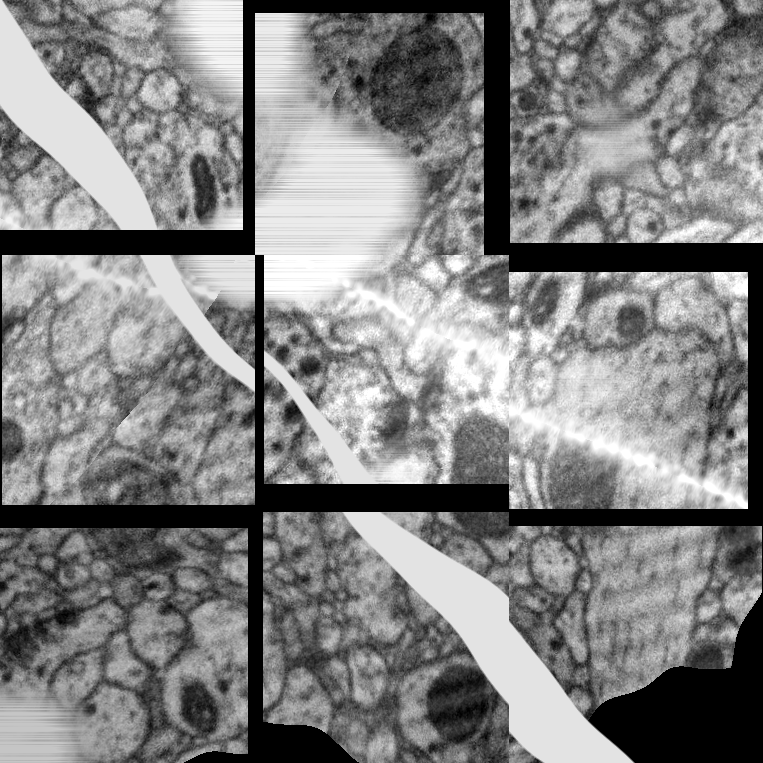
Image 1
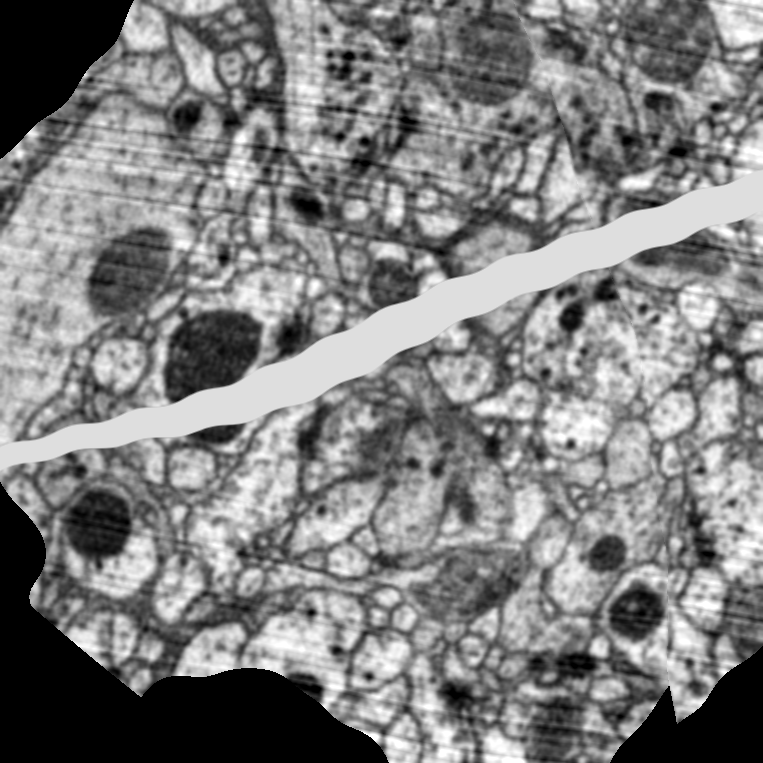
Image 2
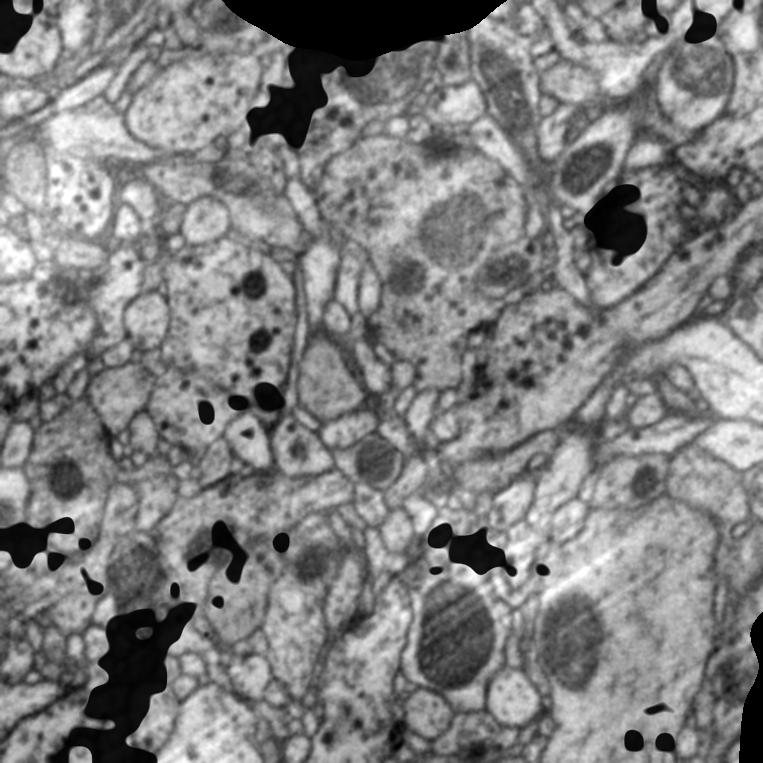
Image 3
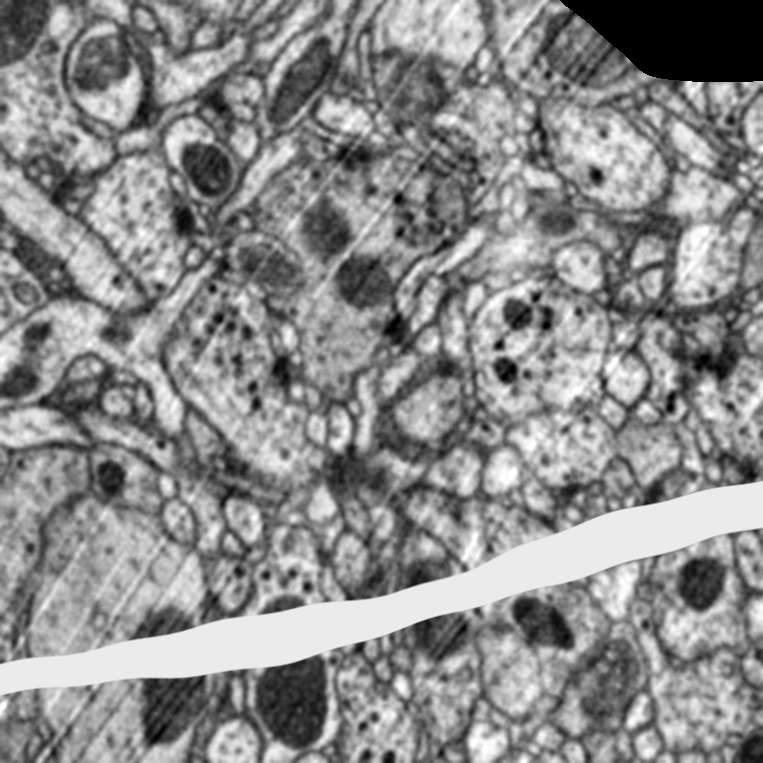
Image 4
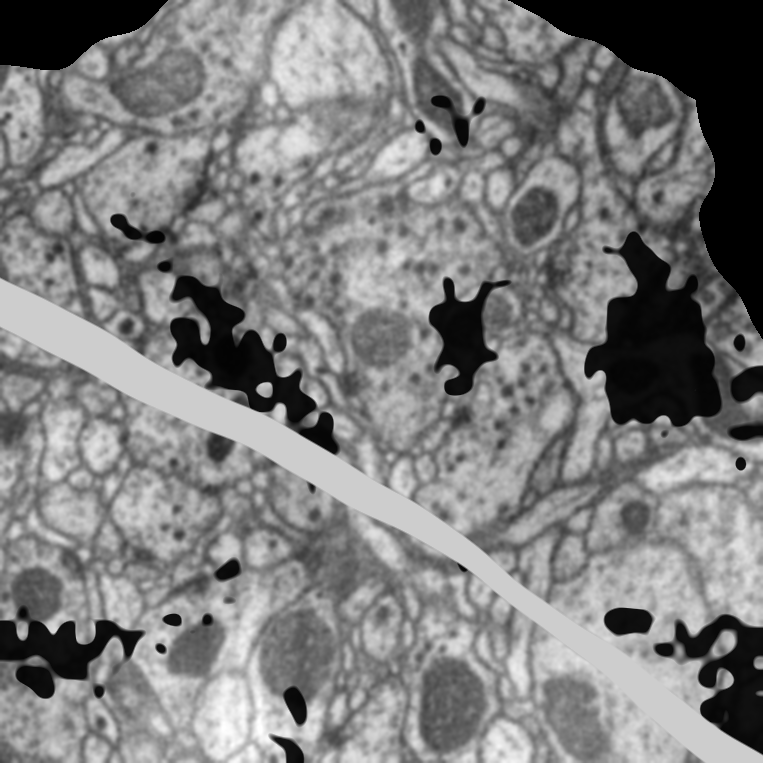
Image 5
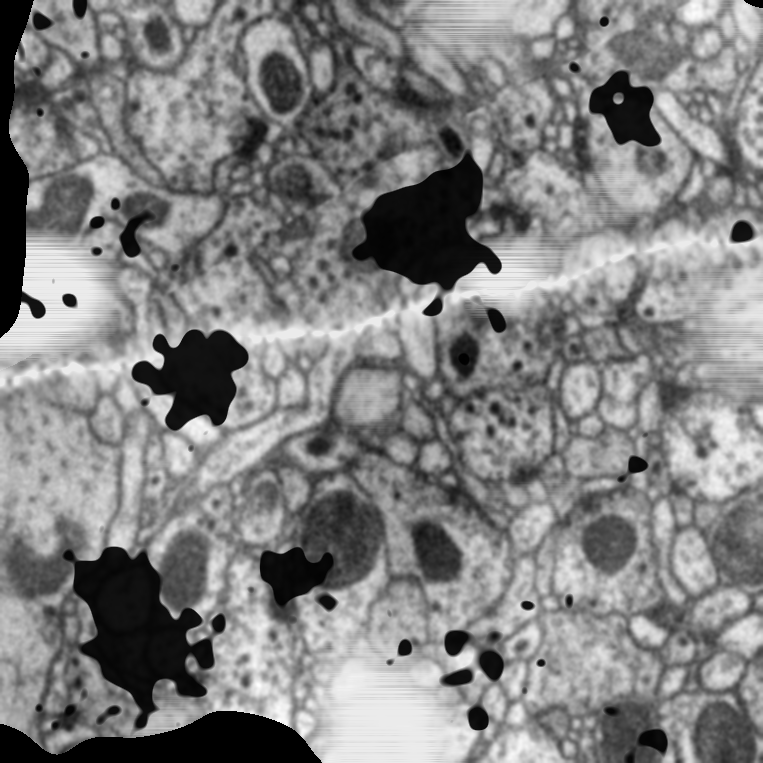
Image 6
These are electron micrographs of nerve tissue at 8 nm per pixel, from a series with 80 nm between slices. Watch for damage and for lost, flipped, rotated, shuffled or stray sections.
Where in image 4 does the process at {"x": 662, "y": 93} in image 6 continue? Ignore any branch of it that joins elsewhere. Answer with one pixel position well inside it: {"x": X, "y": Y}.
{"x": 686, "y": 141}

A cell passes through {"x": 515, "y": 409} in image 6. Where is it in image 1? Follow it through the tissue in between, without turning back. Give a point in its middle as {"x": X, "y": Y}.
{"x": 146, "y": 340}

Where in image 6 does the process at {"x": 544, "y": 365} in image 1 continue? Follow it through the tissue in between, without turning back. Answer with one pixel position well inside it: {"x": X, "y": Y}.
{"x": 107, "y": 424}

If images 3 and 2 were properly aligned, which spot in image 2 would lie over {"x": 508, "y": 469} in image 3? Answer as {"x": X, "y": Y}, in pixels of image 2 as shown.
{"x": 286, "y": 197}

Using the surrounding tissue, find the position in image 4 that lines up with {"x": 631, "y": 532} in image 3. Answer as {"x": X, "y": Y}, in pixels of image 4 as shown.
{"x": 119, "y": 529}

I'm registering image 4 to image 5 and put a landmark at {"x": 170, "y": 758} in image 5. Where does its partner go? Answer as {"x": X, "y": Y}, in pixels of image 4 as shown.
{"x": 563, "y": 727}

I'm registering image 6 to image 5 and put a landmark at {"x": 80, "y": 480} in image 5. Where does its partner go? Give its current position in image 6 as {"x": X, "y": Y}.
{"x": 593, "y": 423}

